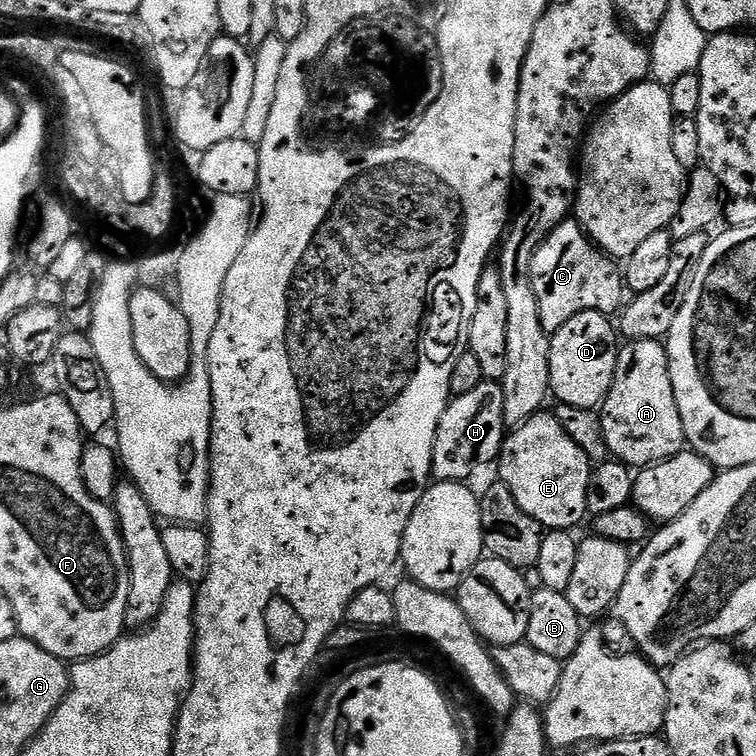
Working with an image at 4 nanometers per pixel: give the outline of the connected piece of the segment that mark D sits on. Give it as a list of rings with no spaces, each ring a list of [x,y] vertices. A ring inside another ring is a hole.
[[[583,312],[550,336],[550,392],[561,404],[599,409],[614,382],[616,360],[620,357],[618,332],[602,312]]]

